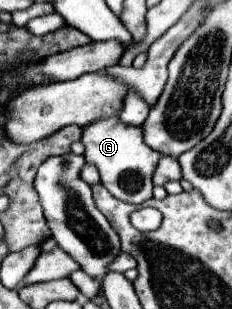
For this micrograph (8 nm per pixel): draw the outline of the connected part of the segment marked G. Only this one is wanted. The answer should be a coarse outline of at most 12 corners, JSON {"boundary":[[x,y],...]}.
{"boundary":[[120,118],[84,128],[86,162],[118,200],[152,198],[160,154]]}

